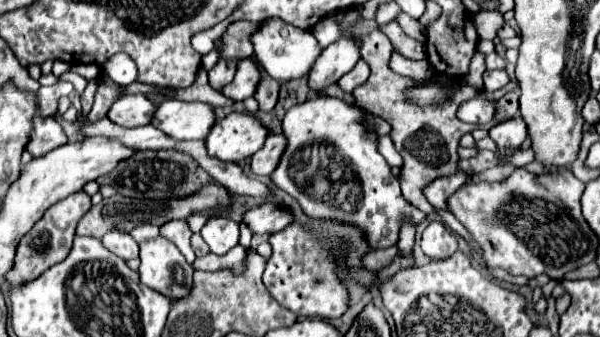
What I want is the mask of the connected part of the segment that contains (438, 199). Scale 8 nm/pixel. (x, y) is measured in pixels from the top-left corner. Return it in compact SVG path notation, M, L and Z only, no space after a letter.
M457 173L457 175L453 175L453 177L445 177L445 179L433 181L433 187L427 187L427 189L425 189L427 201L429 201L433 207L437 207L437 209L449 211L447 199L465 183L465 179L467 179L465 173Z

